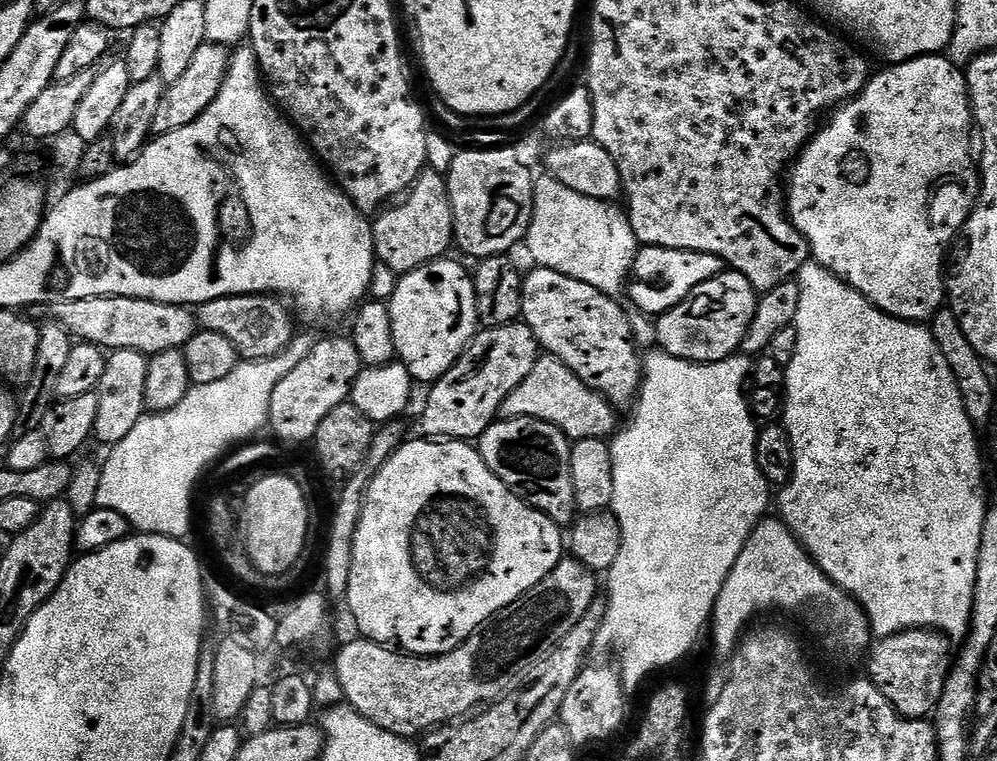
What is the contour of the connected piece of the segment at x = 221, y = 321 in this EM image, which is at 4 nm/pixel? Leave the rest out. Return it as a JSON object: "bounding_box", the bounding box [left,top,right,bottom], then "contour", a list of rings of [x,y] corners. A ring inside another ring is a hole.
{"bounding_box":[195,294,294,361],"contour":[[[272,294],[214,298],[195,309],[196,323],[205,332],[225,336],[230,346],[234,346],[241,361],[269,360],[287,350],[294,335],[293,313],[290,308],[288,313],[288,308],[283,302],[285,303],[283,299]]]}

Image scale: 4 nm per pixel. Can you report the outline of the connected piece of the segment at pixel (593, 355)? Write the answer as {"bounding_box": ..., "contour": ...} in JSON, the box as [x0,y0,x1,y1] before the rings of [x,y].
{"bounding_box":[522,268,642,410],"contour":[[[541,268],[531,269],[533,272],[523,277],[522,310],[523,323],[528,325],[534,338],[540,343],[547,355],[558,358],[586,386],[590,386],[598,394],[602,394],[612,407],[617,410],[631,409],[638,399],[640,381],[642,379],[642,356],[636,353],[632,345],[632,324],[626,313],[620,309],[620,300],[602,294],[602,290],[594,290],[594,286],[586,286],[586,282],[578,282],[574,278],[566,278],[566,274],[558,274],[558,270]]]}

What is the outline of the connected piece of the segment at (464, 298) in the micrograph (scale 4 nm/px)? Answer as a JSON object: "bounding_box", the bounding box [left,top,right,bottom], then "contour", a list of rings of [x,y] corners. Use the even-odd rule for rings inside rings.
{"bounding_box":[387,258,480,386],"contour":[[[453,258],[435,260],[418,270],[408,272],[395,282],[396,289],[392,292],[392,300],[387,301],[390,310],[390,322],[394,326],[394,346],[396,360],[406,366],[413,381],[431,386],[440,380],[456,365],[465,348],[472,343],[478,331],[480,319],[476,305],[476,282],[471,271],[468,272]]]}

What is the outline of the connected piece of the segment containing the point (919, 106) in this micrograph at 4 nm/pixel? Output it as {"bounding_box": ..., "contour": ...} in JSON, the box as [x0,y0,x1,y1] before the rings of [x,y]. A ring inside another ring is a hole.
{"bounding_box":[786,55,980,322],"contour":[[[947,55],[919,56],[904,64],[893,64],[871,77],[868,85],[847,104],[831,113],[828,125],[804,145],[803,152],[796,157],[786,176],[786,211],[788,219],[806,238],[811,259],[830,270],[840,280],[845,280],[854,290],[858,290],[878,310],[899,320],[928,322],[946,304],[946,260],[948,243],[961,235],[964,223],[972,212],[974,201],[980,195],[980,178],[974,167],[974,121],[972,119],[972,99],[968,97],[968,77]]]}

